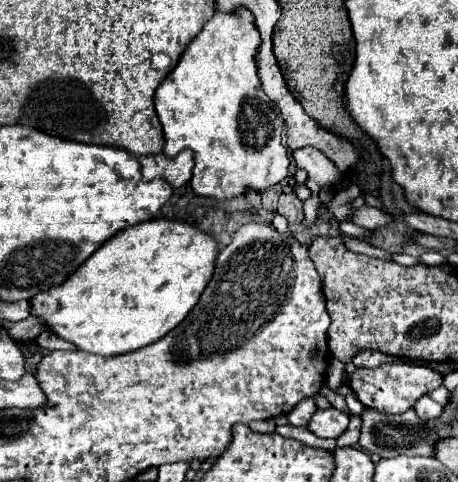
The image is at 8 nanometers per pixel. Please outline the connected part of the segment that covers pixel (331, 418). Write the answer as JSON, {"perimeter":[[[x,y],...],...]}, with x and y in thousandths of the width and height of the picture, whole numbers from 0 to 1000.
{"perimeter":[[[692,849],[679,878],[675,878],[675,890],[697,902],[697,907],[727,907],[736,911],[762,882],[762,861],[740,853],[740,849]]]}

